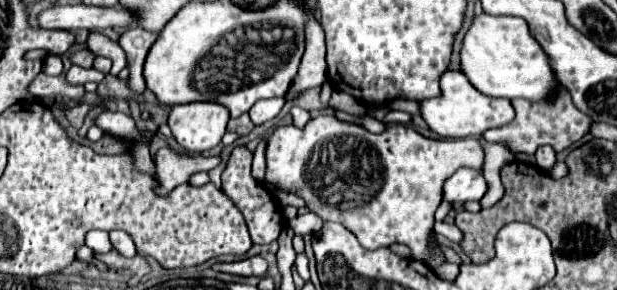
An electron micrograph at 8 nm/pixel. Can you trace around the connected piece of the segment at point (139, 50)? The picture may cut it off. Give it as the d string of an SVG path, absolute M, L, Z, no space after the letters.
M129 26L119 36L119 46L127 54L127 68L129 68L129 90L135 94L145 92L145 80L143 80L143 62L151 48L151 44L157 40L157 34L143 30L141 26Z

